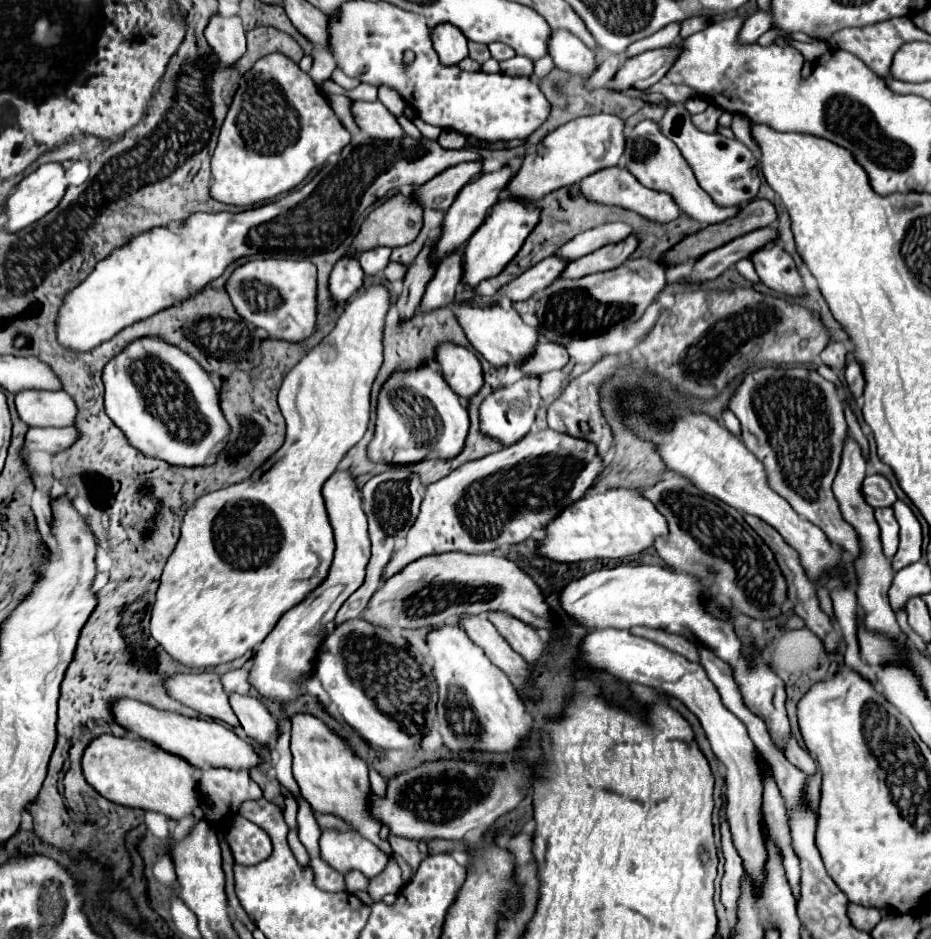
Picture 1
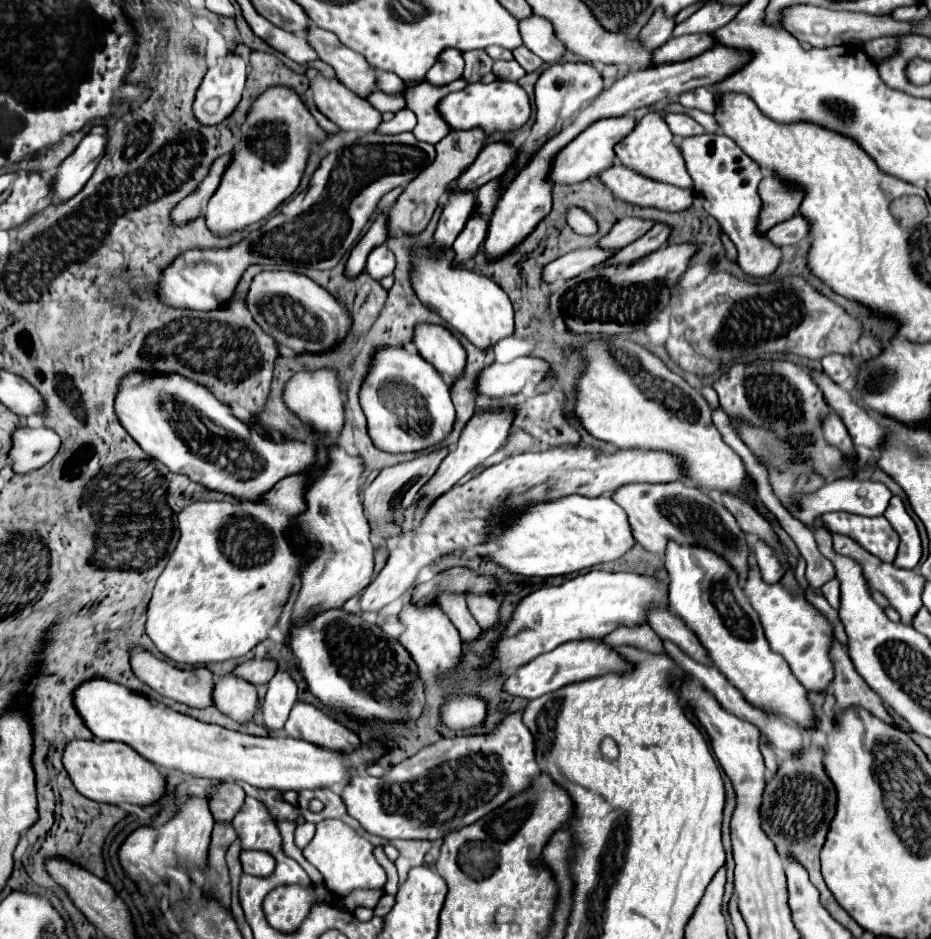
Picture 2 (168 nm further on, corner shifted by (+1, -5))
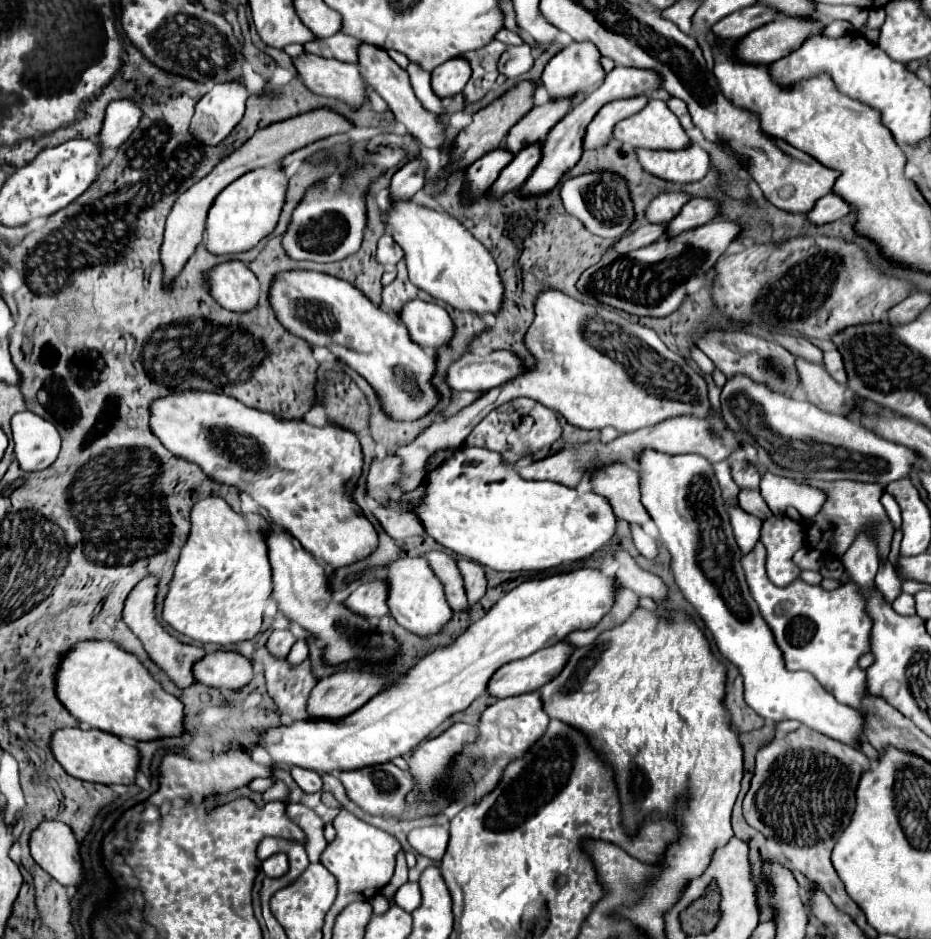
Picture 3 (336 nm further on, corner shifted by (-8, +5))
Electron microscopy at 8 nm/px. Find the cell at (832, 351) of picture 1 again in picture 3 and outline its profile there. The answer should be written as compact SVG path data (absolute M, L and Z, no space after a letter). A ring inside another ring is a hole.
M835 349L825 351L825 369L827 369L827 373L829 373L835 381L847 383L845 365L843 365L843 359L841 359L841 353L839 353L839 351L835 351Z

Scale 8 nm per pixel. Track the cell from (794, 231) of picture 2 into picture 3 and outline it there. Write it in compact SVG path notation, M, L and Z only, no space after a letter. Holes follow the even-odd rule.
M829 193L829 195L825 195L825 199L817 201L817 207L813 207L813 211L807 213L807 221L813 225L825 225L825 223L845 217L849 211L851 211L849 203L845 203L843 199L839 199L833 193Z

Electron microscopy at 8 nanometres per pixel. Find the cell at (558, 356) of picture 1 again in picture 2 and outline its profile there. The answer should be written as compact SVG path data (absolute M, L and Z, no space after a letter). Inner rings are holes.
M518 357L510 363L492 363L476 377L476 393L502 399L522 391L526 383L538 385L548 373L548 363L536 357Z

